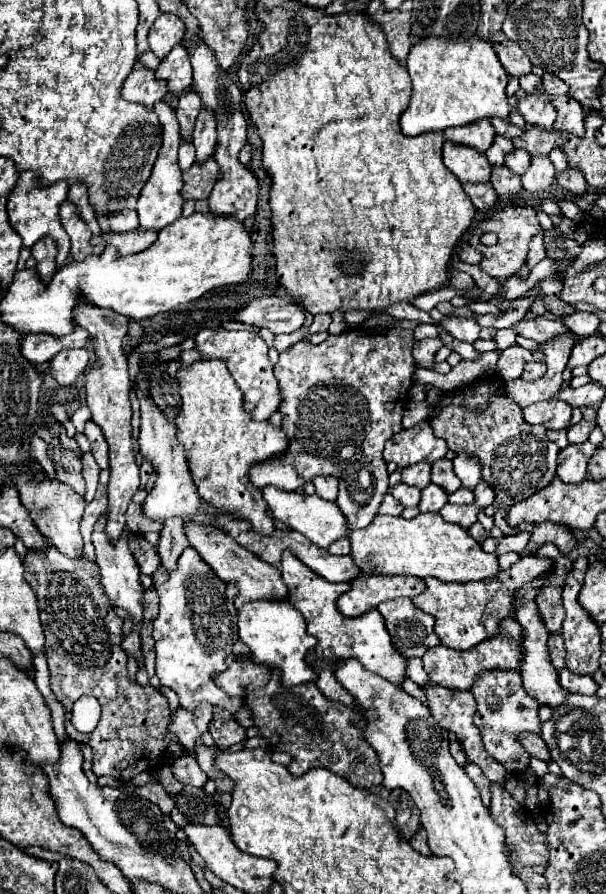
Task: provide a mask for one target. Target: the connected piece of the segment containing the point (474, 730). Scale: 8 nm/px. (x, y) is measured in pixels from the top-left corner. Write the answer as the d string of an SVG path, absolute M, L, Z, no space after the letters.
M426 683L422 685L422 691L426 695L426 701L428 701L428 709L432 713L432 717L436 719L436 723L440 727L444 727L446 731L454 731L458 735L458 741L468 757L468 761L480 765L484 769L484 775L494 781L494 783L506 783L508 781L508 771L492 757L488 757L484 745L482 745L482 737L480 737L480 731L478 727L474 725L474 713L476 713L476 701L472 697L472 693L460 693L458 689L440 689L440 685L432 685L432 683Z

